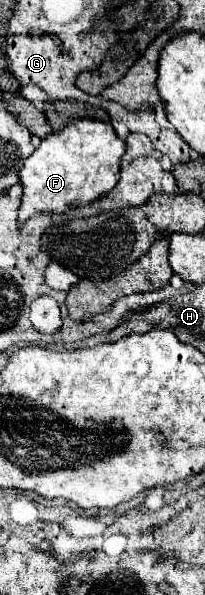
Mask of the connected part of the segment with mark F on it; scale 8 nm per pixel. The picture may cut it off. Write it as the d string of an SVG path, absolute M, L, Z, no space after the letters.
M74 119L58 135L42 139L18 173L24 189L22 205L18 209L18 227L22 229L24 221L34 213L64 213L66 207L84 207L110 193L120 179L120 159L124 149L126 145L116 135L114 127L94 119Z

